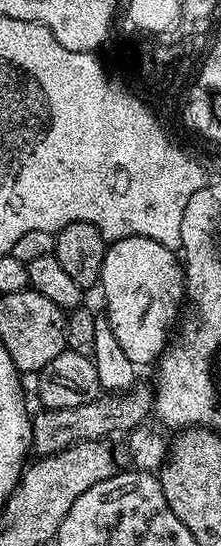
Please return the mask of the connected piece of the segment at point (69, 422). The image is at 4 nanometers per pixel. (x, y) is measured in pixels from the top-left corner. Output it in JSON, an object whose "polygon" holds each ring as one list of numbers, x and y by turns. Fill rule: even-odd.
{"polygon":[[137,385,123,393,104,393,100,398,74,409,40,409,32,420,32,451,43,457,62,453,75,443,94,443,107,440,115,431,127,433,147,424,154,411,154,391,151,386]]}

